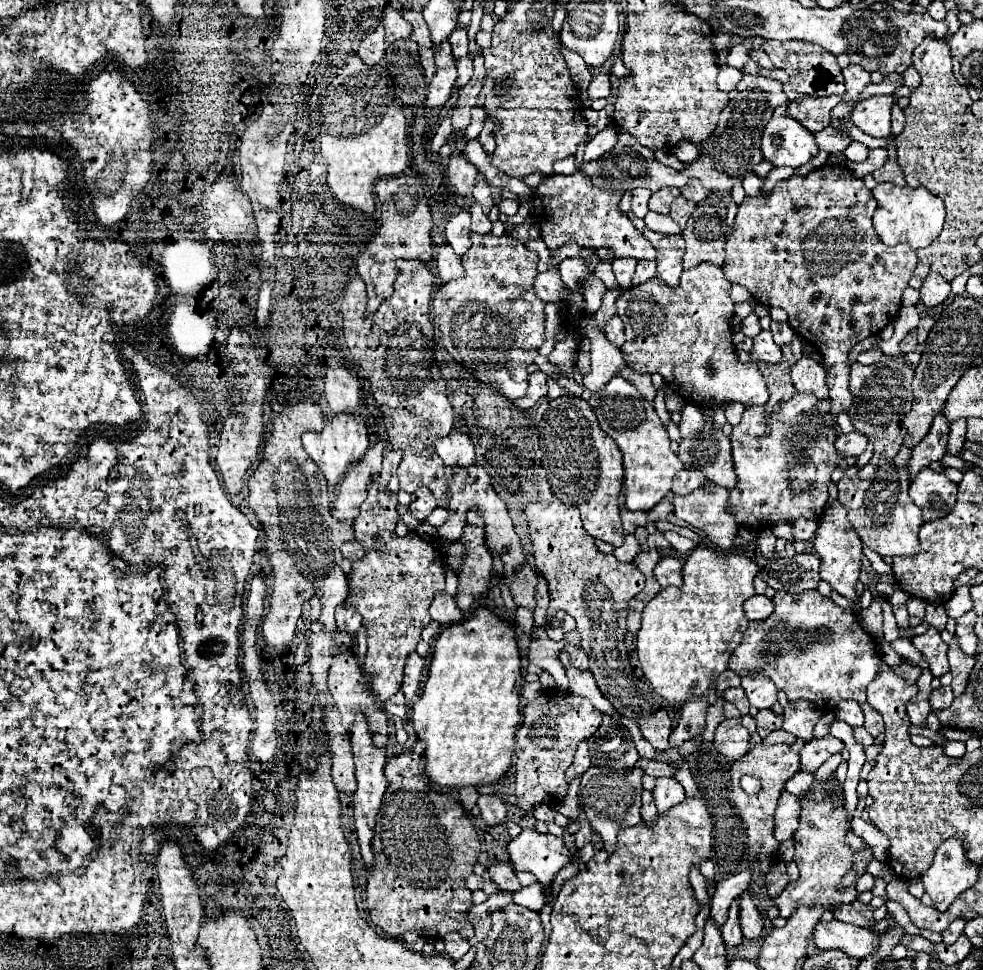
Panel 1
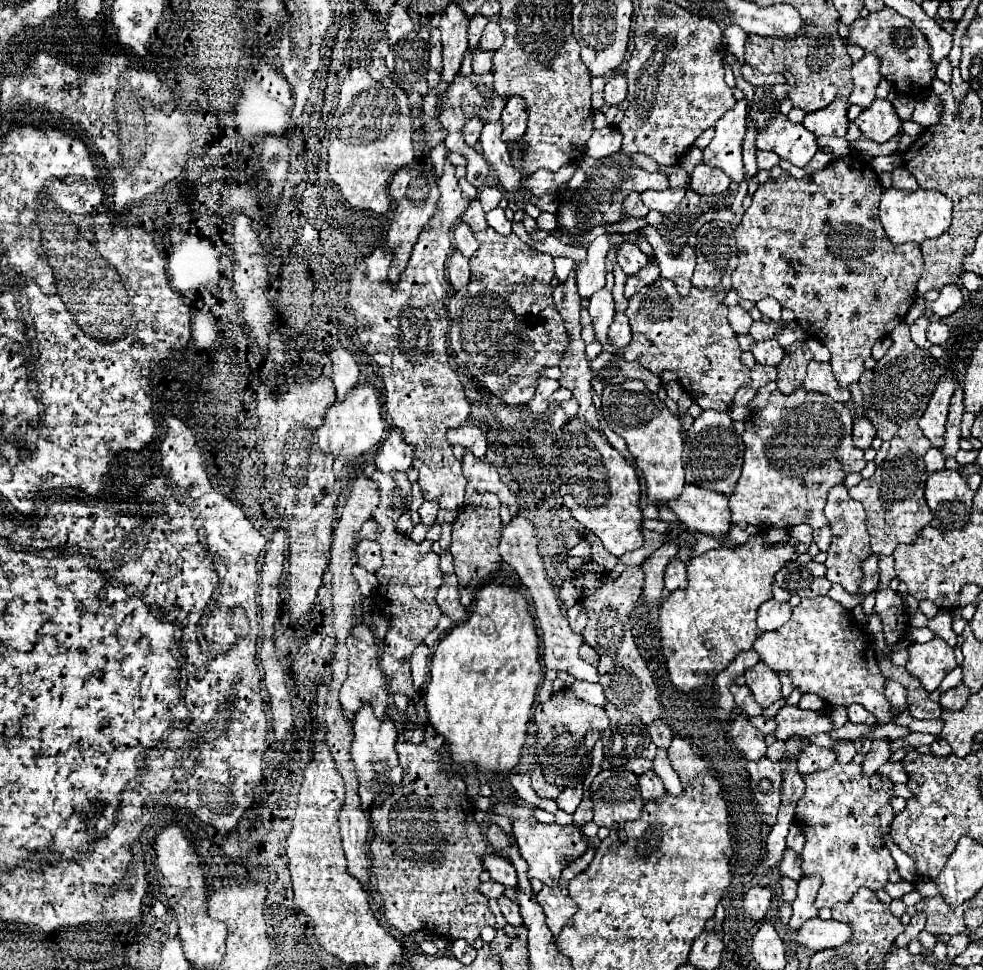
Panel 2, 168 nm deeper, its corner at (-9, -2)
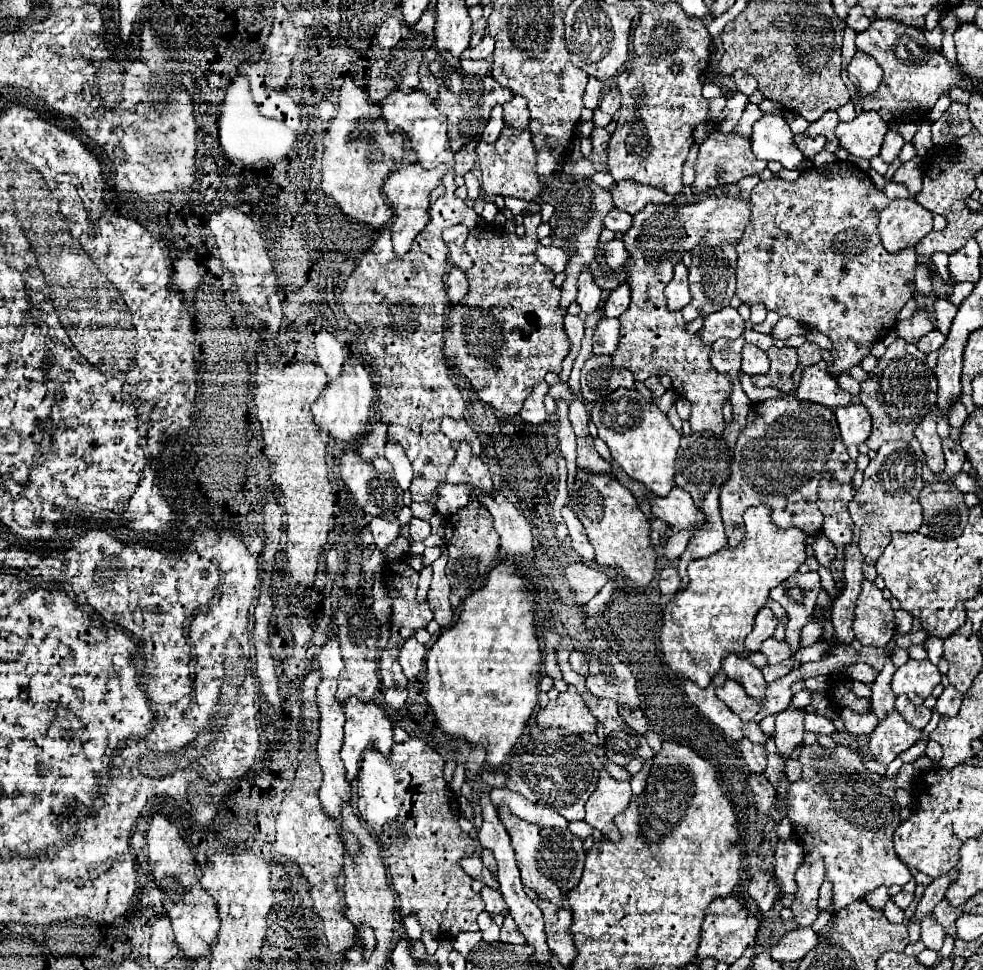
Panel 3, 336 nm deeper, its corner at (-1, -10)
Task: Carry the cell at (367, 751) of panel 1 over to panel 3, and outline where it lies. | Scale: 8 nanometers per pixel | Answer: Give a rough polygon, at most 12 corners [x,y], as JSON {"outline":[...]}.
{"outline":[[343,702],[349,782],[365,748],[389,754],[393,728],[375,702]]}

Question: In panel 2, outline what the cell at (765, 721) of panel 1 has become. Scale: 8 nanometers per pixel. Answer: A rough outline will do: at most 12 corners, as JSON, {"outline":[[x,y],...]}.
{"outline":[[783,706],[777,740],[831,730],[827,714]]}

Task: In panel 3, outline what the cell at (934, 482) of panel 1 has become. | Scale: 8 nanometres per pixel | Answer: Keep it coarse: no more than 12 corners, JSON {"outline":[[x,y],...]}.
{"outline":[[925,484],[919,494],[919,532],[957,538],[967,526],[963,492],[953,484]]}

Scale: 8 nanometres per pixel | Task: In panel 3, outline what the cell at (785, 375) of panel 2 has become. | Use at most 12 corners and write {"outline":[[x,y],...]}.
{"outline":[[813,342],[799,348],[799,368],[817,364],[821,348]]}

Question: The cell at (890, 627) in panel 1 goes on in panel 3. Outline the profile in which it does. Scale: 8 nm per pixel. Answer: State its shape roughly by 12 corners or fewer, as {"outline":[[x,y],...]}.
{"outline":[[867,578],[855,604],[853,632],[883,648],[895,634],[891,604]]}

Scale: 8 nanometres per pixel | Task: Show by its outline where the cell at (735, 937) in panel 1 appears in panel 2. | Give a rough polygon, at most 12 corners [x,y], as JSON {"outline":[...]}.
{"outline":[[753,886],[743,896],[747,918],[759,924],[769,908],[771,890]]}

